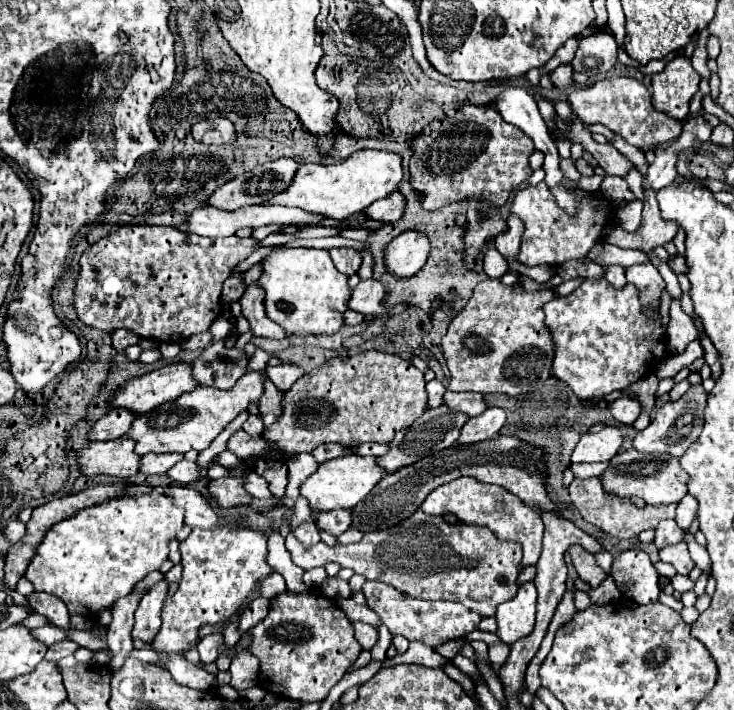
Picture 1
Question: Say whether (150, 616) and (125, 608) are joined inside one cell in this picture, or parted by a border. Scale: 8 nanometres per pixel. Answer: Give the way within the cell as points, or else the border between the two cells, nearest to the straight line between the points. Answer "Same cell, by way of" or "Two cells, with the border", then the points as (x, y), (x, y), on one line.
Two cells, with the border (133, 640), (131, 633), (139, 601), (159, 581), (164, 579)

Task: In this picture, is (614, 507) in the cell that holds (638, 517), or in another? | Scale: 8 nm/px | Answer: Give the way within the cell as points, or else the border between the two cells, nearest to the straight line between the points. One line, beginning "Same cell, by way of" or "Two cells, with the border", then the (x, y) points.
Same cell, by way of (625, 517)

